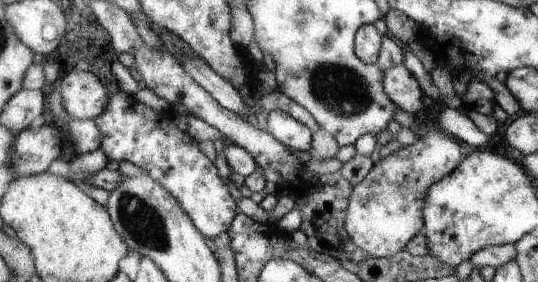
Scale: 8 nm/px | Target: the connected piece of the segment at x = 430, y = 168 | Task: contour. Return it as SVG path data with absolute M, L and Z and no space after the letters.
M432 125L431 131L418 136L419 140L410 145L403 146L395 152L373 165L367 177L352 187L350 202L346 209L345 227L351 241L360 247L369 257L390 258L399 254L401 250L424 229L424 199L433 184L440 182L463 161L463 147L443 129Z

